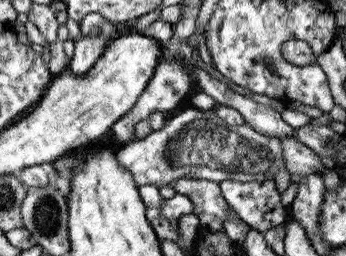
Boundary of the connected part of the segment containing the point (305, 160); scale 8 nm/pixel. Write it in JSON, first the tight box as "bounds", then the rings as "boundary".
{"bounds":[281,138,325,178],"boundary":[[[281,138],[285,172],[294,178],[311,173],[320,174],[325,167],[317,154],[297,138]]]}

